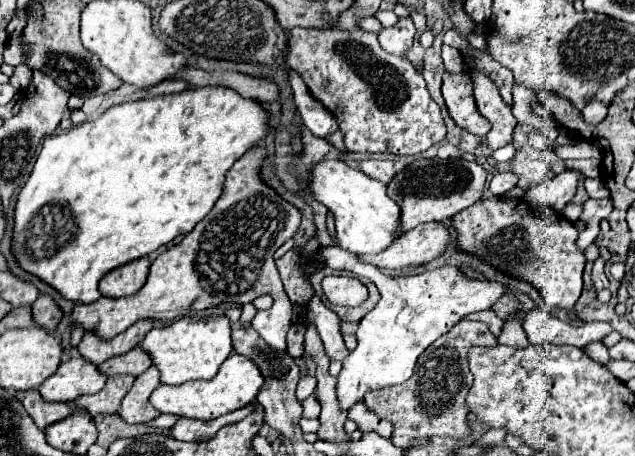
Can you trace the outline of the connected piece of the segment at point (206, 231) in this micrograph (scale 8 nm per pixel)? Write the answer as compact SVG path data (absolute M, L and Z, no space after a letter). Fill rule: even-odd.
M252 148L240 160L236 160L236 164L226 174L222 196L216 200L210 214L206 214L196 224L196 228L184 236L184 240L180 244L168 248L166 252L162 252L152 262L150 276L148 276L146 284L136 294L132 294L130 298L106 298L106 296L102 296L92 304L80 304L78 302L70 314L72 328L80 326L82 330L96 334L98 338L110 340L142 318L166 322L166 320L174 320L178 316L184 316L190 310L206 310L206 308L214 308L222 302L230 302L230 304L240 306L246 302L254 302L258 296L268 294L274 299L274 305L268 310L258 311L251 326L272 348L284 352L286 350L286 335L288 328L290 328L292 304L290 304L290 300L282 288L282 280L280 280L278 268L274 264L274 252L288 238L292 238L296 234L296 230L300 226L300 212L292 204L284 202L272 188L268 188L260 180L258 172L260 172L260 164L262 164L264 156L266 156L264 148Z

